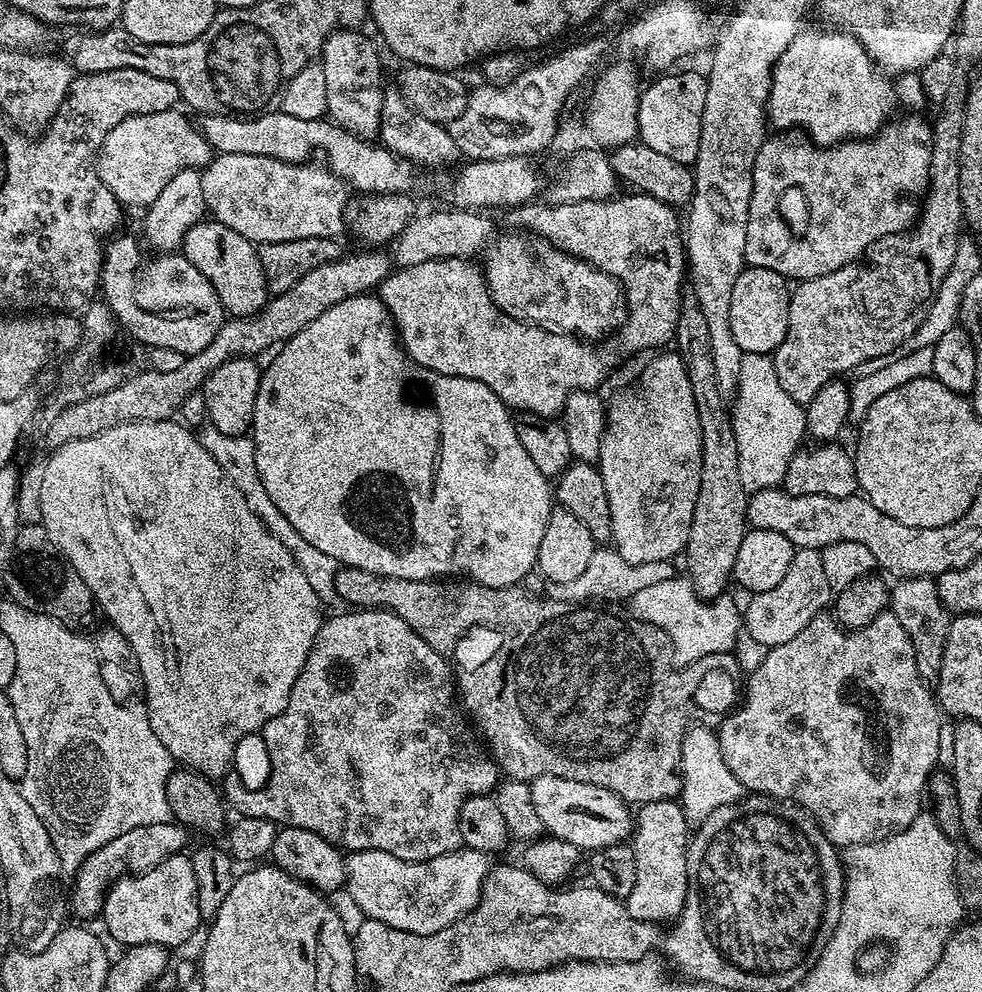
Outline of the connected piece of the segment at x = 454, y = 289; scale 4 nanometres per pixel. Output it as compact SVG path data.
M463 256L431 260L430 262L422 262L418 266L410 266L409 268L396 268L380 283L378 295L380 301L388 307L388 312L392 315L392 321L396 324L396 335L399 336L404 352L410 359L422 366L426 366L430 370L434 370L438 374L465 376L471 380L486 382L486 386L490 386L490 390L494 390L494 394L498 394L498 398L503 404L517 413L529 412L539 416L559 417L563 413L564 403L568 395L571 392L581 390L599 389L599 384L607 378L608 367L612 364L611 358L595 343L589 342L575 334L551 332L548 328L541 328L538 324L525 324L523 320L510 318L510 314L503 312L494 302L494 298L488 289L488 284L484 281L481 265Z

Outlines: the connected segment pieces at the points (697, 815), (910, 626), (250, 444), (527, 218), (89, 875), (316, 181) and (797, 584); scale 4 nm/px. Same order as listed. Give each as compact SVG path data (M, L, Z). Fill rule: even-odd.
M692 726L684 733L680 770L682 787L678 803L683 808L689 825L699 826L706 817L714 814L714 810L718 810L723 804L735 804L736 801L743 800L746 795L742 782L738 782L730 766L726 766L726 758L722 758L719 735L713 729L711 732L708 728Z
M931 576L897 579L890 588L890 611L898 622L902 622L902 630L906 630L910 637L910 646L914 646L914 664L918 666L916 675L925 682L934 682L942 670L942 650L946 646L950 623L950 613L938 598L936 580Z
M209 423L199 429L198 435L202 446L206 446L206 450L214 458L214 462L218 462L218 466L222 466L226 478L230 478L230 482L234 482L234 486L238 486L238 490L246 498L250 510L254 510L257 518L268 527L268 532L274 534L274 538L278 538L278 542L282 542L282 546L286 546L286 550L290 550L294 562L298 562L298 566L302 566L302 574L306 574L306 582L310 582L314 594L318 594L318 598L322 602L335 601L337 599L336 574L338 571L336 560L330 558L330 554L322 554L322 550L318 550L318 546L310 546L310 542L306 542L306 538L302 538L302 534L298 534L298 530L294 530L294 526L290 526L290 522L283 516L282 510L278 510L278 506L274 506L274 502L270 498L270 494L266 494L266 486L262 486L262 478L258 474L258 462L254 458L256 447L251 435L222 434L222 430L218 430Z
M617 194L607 200L579 200L569 204L529 202L511 209L507 216L513 229L534 232L562 251L580 260L587 260L620 281L626 297L626 315L618 329L622 351L644 352L647 348L660 350L671 345L676 335L682 299L680 283L686 280L686 240L682 235L682 220L676 217L679 216L677 209L666 202L658 202L658 198L643 194L628 195L632 196Z
M160 822L150 826L138 826L123 832L118 838L106 842L83 860L74 873L72 884L72 912L80 922L88 922L91 916L99 917L104 911L104 898L117 878L125 874L139 874L166 862L166 858L181 855L188 844L189 829L179 822Z
M226 153L212 159L200 172L200 177L204 206L211 219L217 220L222 226L230 226L230 230L242 234L242 238L257 246L290 242L298 238L340 238L345 235L349 189L345 180L335 176L326 166L320 165L319 168L316 162L292 164L290 161L279 161L278 158Z
M797 548L786 578L774 586L774 590L755 593L742 612L742 624L753 640L763 644L765 649L790 642L810 621L825 611L833 599L834 593L830 582L826 582L826 573L822 570L822 558L814 548Z

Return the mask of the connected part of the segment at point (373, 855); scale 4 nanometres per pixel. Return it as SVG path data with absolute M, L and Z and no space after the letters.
M463 846L429 860L403 860L394 858L394 854L386 850L362 850L347 853L346 887L350 898L358 902L358 910L362 910L367 919L386 922L386 926L394 926L394 930L406 930L410 934L434 934L478 906L489 867L489 853Z

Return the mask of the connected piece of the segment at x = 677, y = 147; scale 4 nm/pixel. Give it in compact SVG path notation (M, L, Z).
M680 70L657 75L656 81L641 91L638 106L638 140L639 143L650 146L650 150L658 150L658 154L674 158L674 162L692 166L696 162L698 142L702 134L702 106L706 106L708 81L703 71L676 71Z

